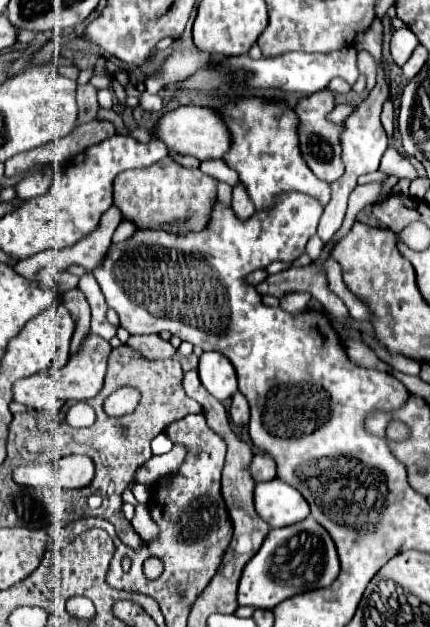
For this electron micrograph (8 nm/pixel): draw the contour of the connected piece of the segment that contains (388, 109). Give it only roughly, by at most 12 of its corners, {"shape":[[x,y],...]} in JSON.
{"shape":[[384,102],[380,118],[388,138],[394,134],[394,102]]}

